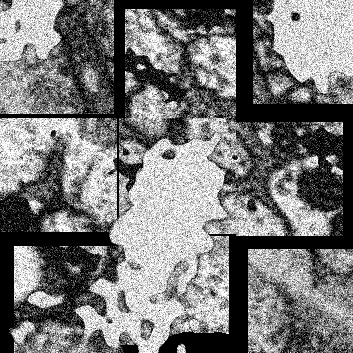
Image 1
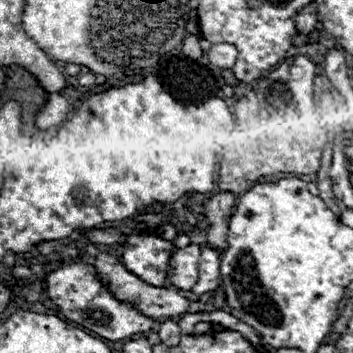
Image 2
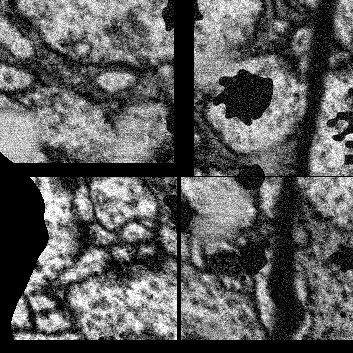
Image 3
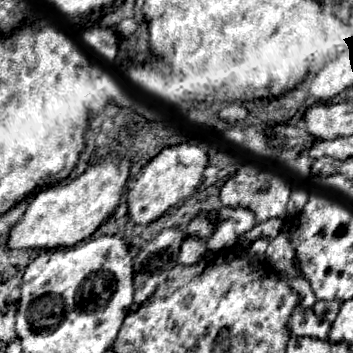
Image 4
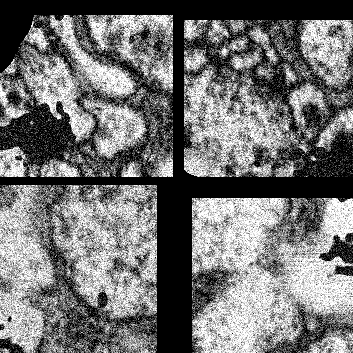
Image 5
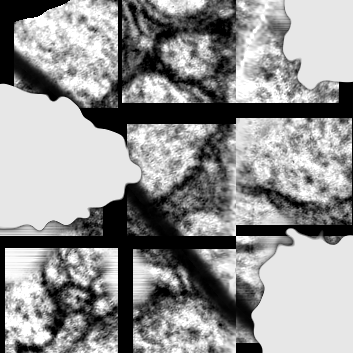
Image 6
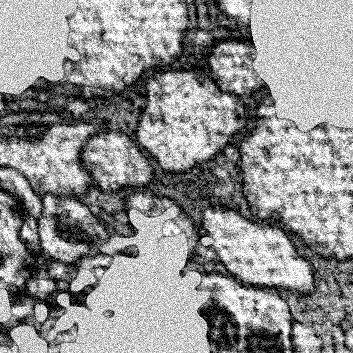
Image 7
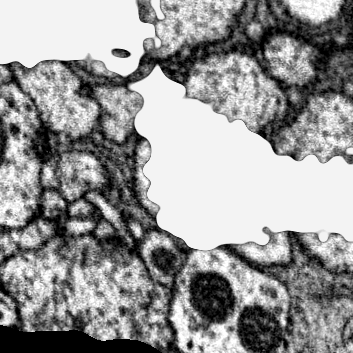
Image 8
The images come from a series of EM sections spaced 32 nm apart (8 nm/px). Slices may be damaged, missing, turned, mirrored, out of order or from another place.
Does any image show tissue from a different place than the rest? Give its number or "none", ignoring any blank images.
2

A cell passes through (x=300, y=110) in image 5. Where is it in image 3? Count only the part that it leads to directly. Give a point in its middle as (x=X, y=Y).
(x=231, y=263)

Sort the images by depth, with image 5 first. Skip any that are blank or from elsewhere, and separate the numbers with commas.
5, 8, 6, 3, 1, 4, 7

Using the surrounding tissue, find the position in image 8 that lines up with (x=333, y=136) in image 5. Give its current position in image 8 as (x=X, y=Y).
(x=188, y=276)

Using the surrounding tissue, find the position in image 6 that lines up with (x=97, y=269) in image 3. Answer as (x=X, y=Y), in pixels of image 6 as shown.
(x=81, y=333)

